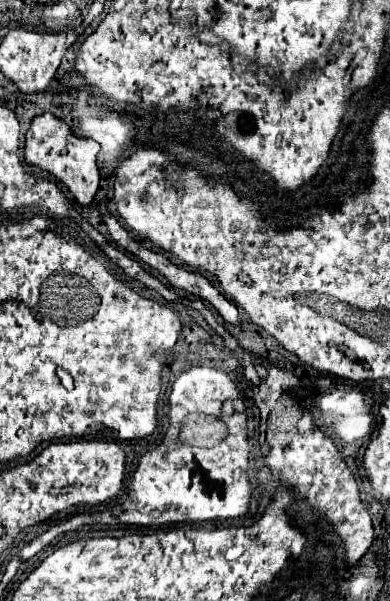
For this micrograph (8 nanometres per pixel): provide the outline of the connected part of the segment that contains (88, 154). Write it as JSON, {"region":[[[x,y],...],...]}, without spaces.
{"region":[[[42,113],[32,119],[32,125],[26,133],[26,161],[38,165],[52,173],[60,183],[64,183],[80,205],[90,205],[98,191],[100,175],[96,167],[96,155],[100,145],[94,139],[78,139],[70,127],[54,117],[52,113]]]}

